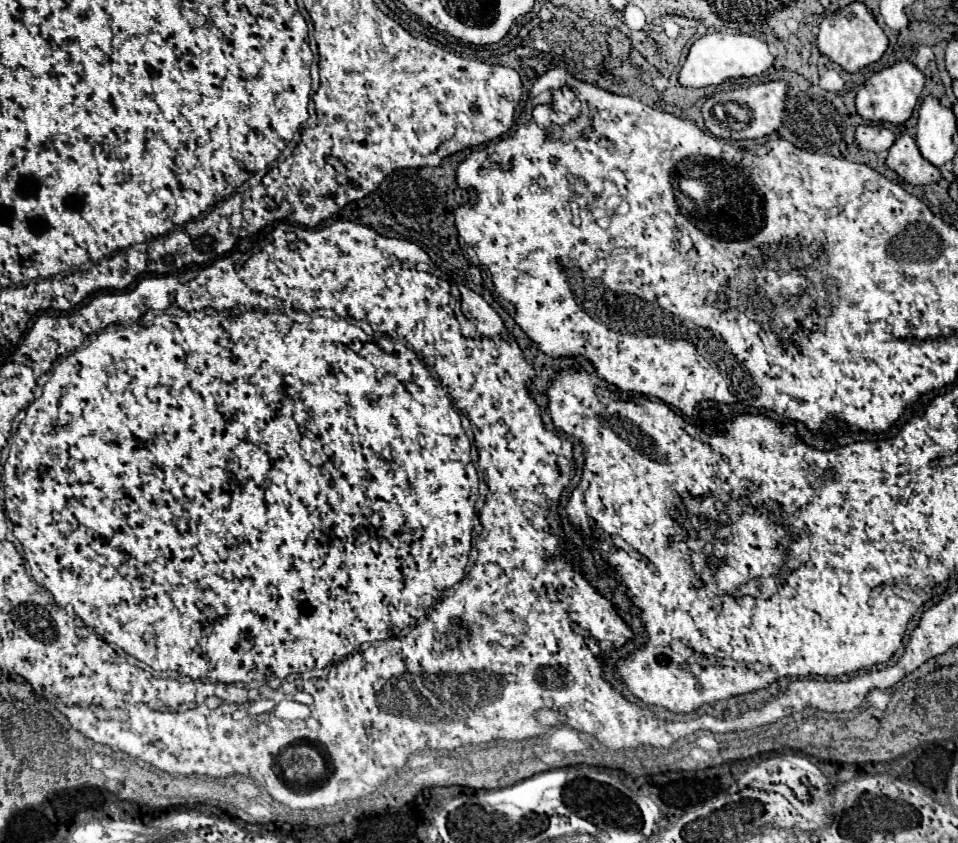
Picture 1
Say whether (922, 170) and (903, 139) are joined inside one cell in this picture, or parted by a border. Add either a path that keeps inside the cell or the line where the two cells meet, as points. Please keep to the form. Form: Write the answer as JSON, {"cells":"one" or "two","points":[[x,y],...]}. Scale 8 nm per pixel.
{"cells":"one","points":[[911,145]]}

